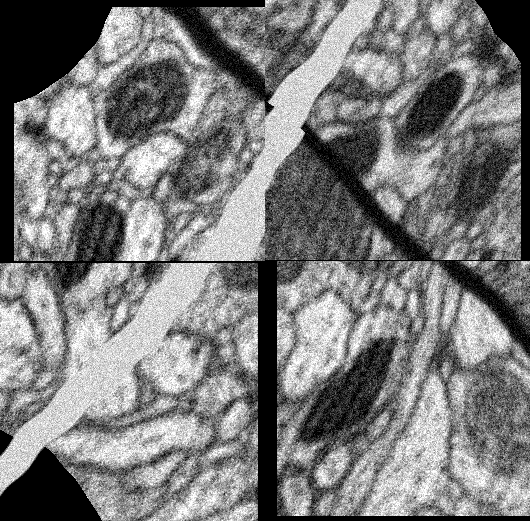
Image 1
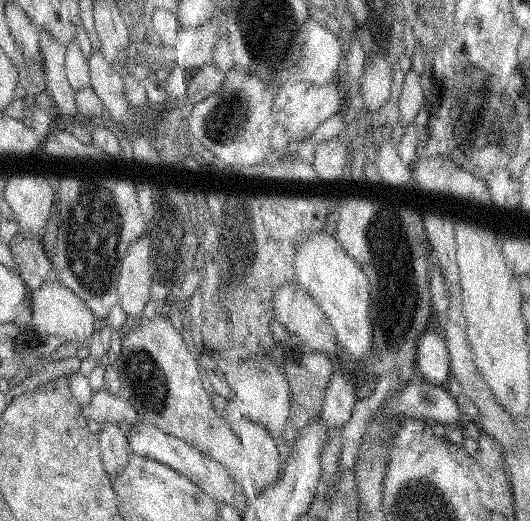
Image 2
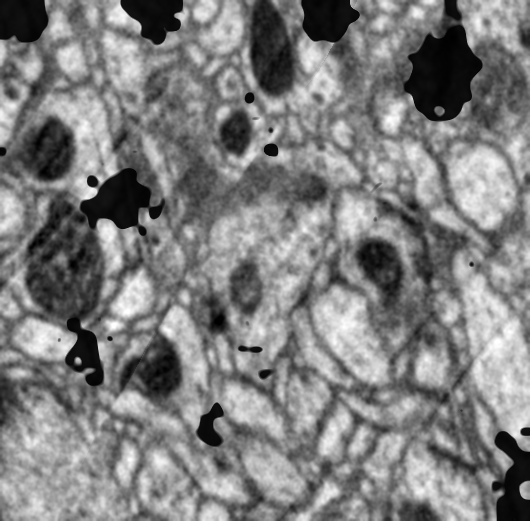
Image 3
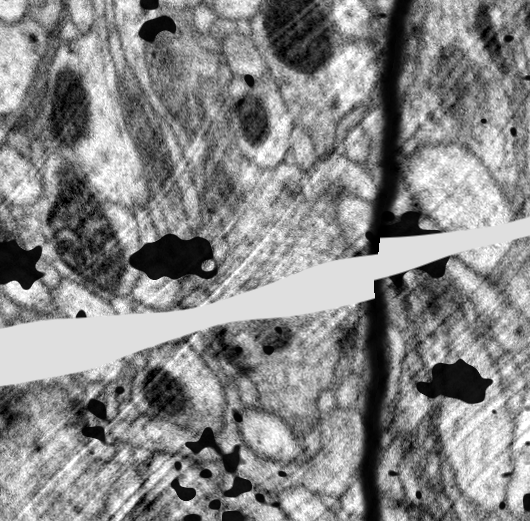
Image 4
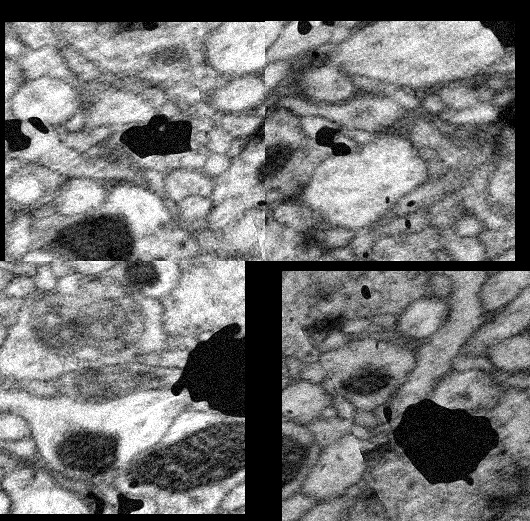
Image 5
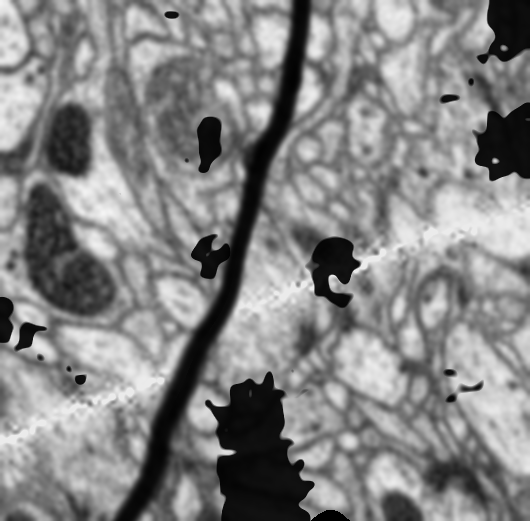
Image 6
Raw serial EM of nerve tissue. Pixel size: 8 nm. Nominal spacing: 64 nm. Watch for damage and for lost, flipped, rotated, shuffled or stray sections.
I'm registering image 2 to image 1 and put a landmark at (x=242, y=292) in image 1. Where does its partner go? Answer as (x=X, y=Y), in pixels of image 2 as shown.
(x=248, y=275)

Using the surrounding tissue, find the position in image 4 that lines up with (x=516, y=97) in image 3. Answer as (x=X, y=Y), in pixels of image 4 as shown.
(x=480, y=93)

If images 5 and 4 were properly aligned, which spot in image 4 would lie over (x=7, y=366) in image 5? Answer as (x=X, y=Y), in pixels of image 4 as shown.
(x=123, y=0)

